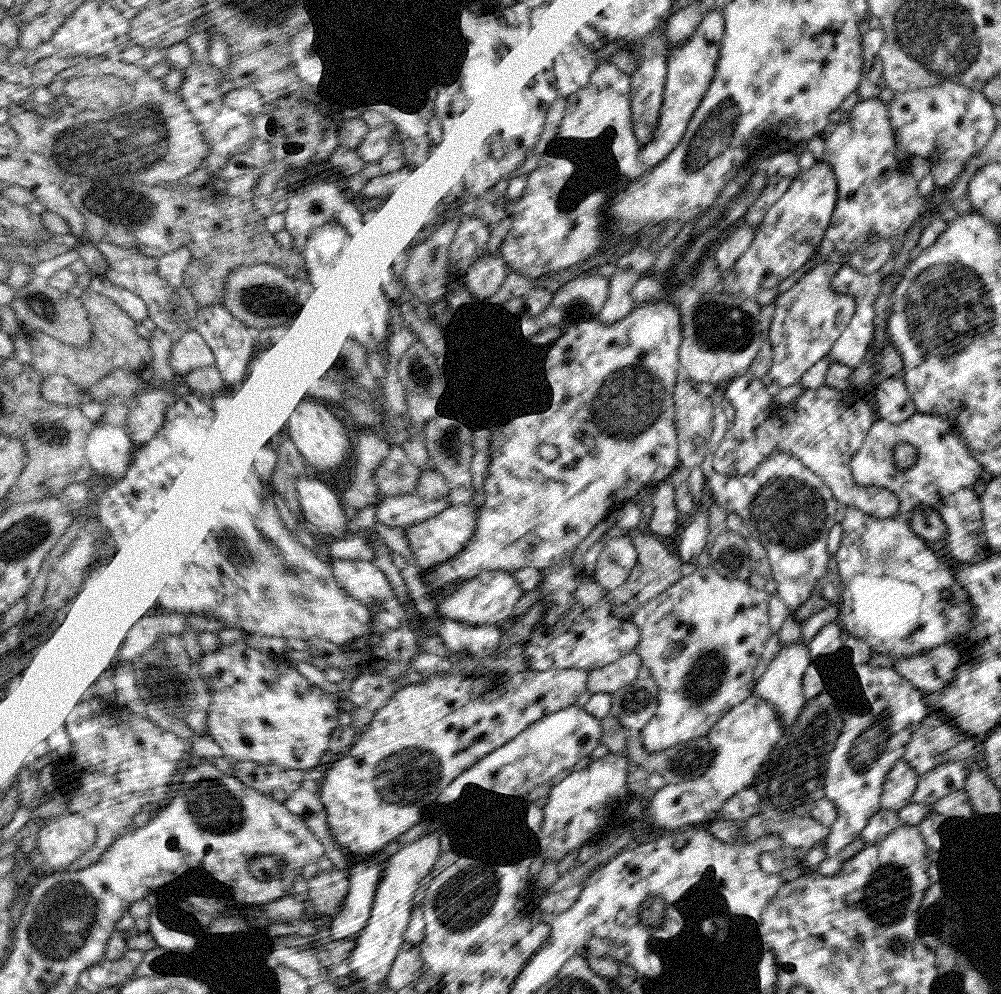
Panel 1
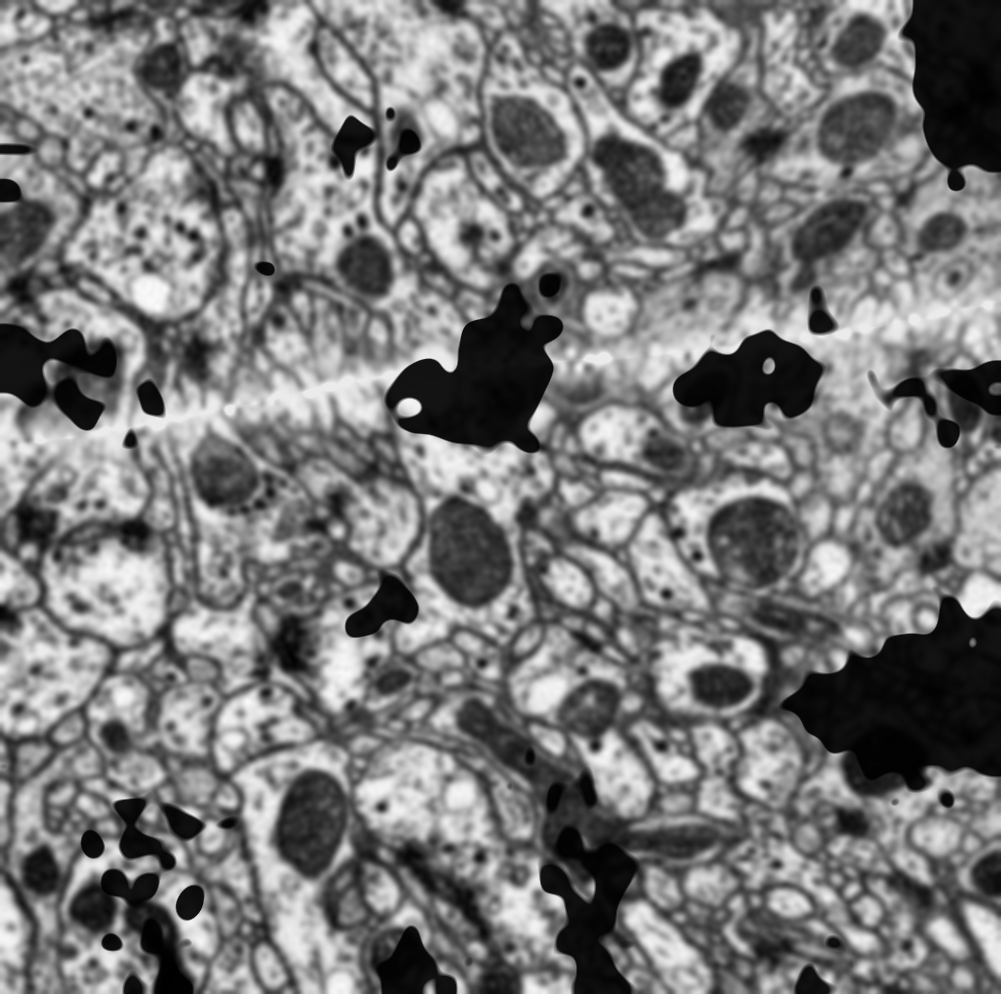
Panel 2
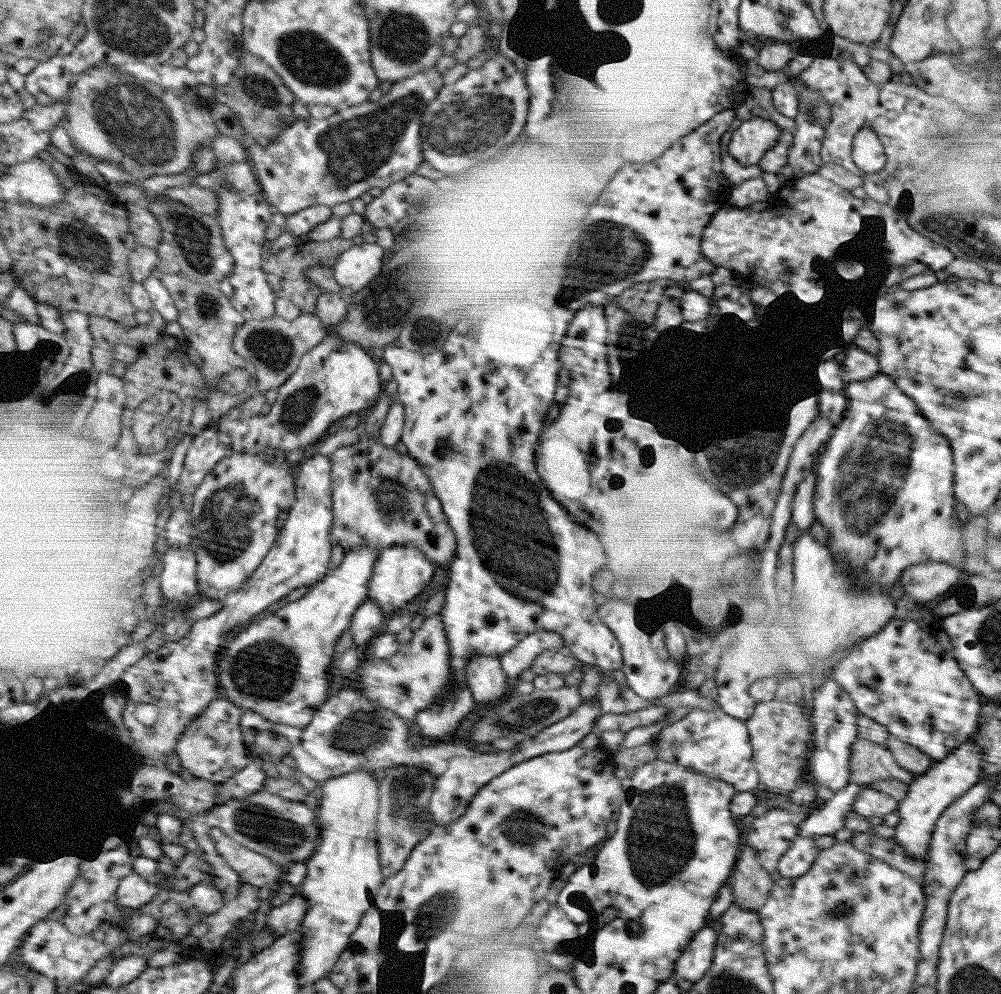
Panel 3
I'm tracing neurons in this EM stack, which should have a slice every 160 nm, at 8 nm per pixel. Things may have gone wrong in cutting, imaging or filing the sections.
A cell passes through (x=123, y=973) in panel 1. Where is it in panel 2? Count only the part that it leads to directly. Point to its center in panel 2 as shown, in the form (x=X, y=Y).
(x=904, y=900)

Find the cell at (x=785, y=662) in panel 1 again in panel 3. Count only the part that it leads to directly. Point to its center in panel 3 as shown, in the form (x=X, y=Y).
(x=708, y=741)

